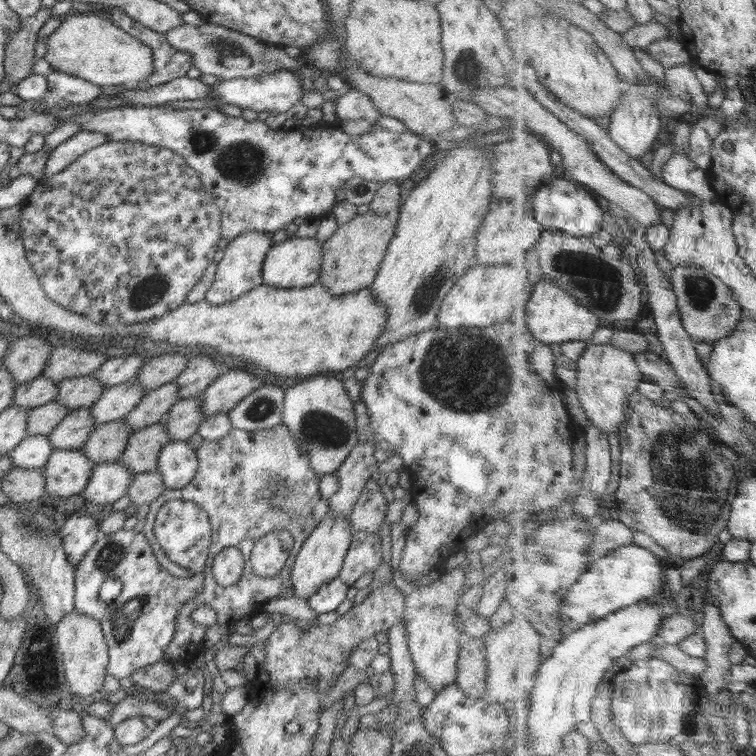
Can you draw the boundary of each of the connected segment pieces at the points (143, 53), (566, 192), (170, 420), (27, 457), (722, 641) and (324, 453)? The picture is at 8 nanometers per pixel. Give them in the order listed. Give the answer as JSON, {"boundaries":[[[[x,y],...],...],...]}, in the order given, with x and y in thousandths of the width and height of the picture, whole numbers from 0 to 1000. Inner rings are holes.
{"boundaries":[[[[95,16],[89,19],[86,26],[62,50],[61,58],[62,66],[57,77],[69,86],[69,93],[99,101],[116,110],[127,111],[128,115],[152,115],[157,111],[181,110],[204,95],[204,75],[201,75],[198,63],[153,34],[140,19],[134,22],[123,17]]],[[[737,234],[730,242],[712,251],[705,261],[710,291],[721,298],[722,303],[735,303],[759,312],[783,312],[794,307],[802,280],[783,255],[770,246],[761,238]]],[[[265,524],[235,529],[225,546],[222,546],[220,569],[225,574],[225,582],[247,585],[261,573],[263,562],[269,558],[267,542],[265,542]]],[[[36,577],[11,606],[17,611],[17,618],[50,622],[57,620],[70,595],[61,577]]],[[[934,795],[930,810],[930,836],[935,844],[938,876],[937,886],[927,894],[938,919],[950,921],[960,915],[967,903],[967,886],[971,881],[966,862],[975,844],[958,817],[955,806],[947,795]]],[[[413,497],[377,516],[373,561],[384,569],[386,579],[407,603],[407,616],[419,630],[443,627],[466,593],[475,587],[467,534],[452,504],[442,499]]]]}

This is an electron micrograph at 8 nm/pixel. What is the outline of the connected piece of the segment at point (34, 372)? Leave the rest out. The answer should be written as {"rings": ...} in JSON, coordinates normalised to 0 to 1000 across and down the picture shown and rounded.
{"rings":[[[19,442],[3,485],[16,493],[22,508],[38,507],[57,495],[70,458],[65,452],[34,442]]]}

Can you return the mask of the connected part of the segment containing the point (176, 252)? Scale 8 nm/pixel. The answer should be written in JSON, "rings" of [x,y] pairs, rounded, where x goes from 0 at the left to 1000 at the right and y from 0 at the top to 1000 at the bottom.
{"rings":[[[144,185],[116,197],[82,228],[50,237],[29,272],[29,323],[58,386],[127,429],[201,425],[233,410],[280,349],[294,313],[291,276],[243,208],[177,185]]]}

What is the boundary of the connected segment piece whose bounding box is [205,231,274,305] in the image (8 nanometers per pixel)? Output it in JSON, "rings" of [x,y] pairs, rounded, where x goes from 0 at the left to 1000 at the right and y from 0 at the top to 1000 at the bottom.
{"rings":[[[325,306],[303,317],[295,331],[295,341],[287,349],[284,373],[272,385],[271,398],[282,403],[307,399],[317,390],[347,376],[347,348],[361,323],[357,310],[339,306]]]}

